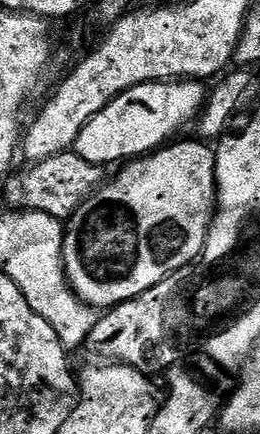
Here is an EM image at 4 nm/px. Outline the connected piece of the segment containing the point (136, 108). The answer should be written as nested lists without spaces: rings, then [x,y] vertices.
[[[171,80],[168,82],[149,82],[131,90],[125,90],[121,96],[114,98],[92,119],[80,132],[76,143],[76,153],[84,156],[92,164],[103,168],[109,167],[109,162],[121,163],[123,160],[133,160],[143,157],[167,145],[175,137],[177,130],[182,130],[186,125],[193,123],[202,113],[208,97],[208,90],[198,80]]]

